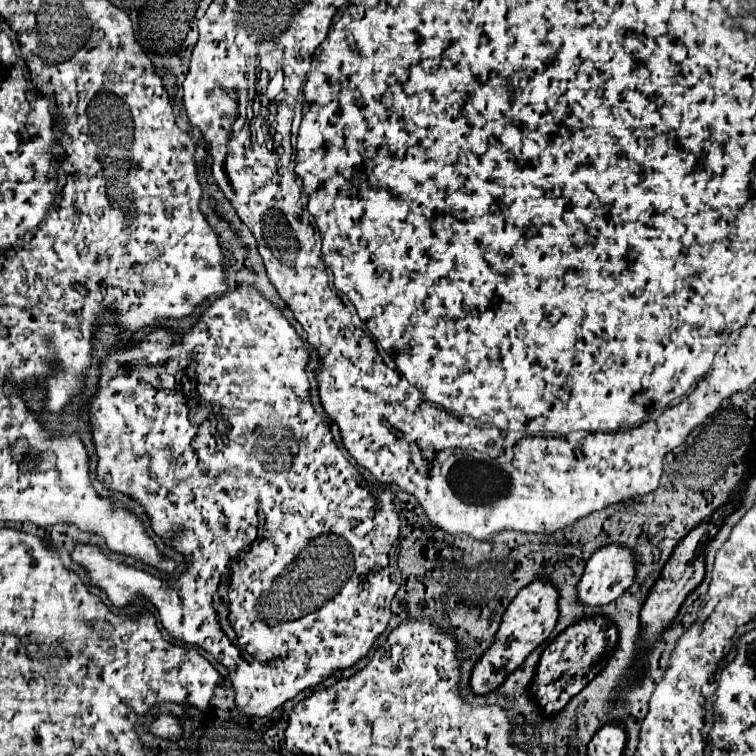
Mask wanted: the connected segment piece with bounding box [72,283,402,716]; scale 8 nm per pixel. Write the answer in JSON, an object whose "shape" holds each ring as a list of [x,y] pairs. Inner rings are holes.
{"shape":[[[239,283],[230,293],[216,297],[212,306],[202,314],[202,320],[182,336],[174,336],[166,330],[150,332],[142,342],[130,350],[118,350],[102,360],[100,390],[90,406],[90,422],[94,426],[94,446],[98,452],[98,478],[108,490],[124,492],[136,498],[152,518],[152,528],[160,534],[166,544],[174,546],[178,552],[188,556],[188,568],[178,580],[158,580],[144,570],[118,564],[100,554],[96,546],[78,544],[72,552],[72,560],[88,570],[92,584],[104,588],[114,606],[126,606],[138,594],[146,596],[156,608],[162,626],[186,644],[196,644],[210,652],[220,664],[230,672],[230,680],[236,690],[236,706],[246,716],[268,716],[284,702],[292,700],[298,692],[314,688],[330,678],[334,672],[352,668],[358,660],[366,658],[378,636],[386,630],[392,612],[390,602],[400,586],[400,570],[396,566],[398,558],[398,500],[374,484],[370,484],[356,466],[352,466],[346,456],[336,446],[330,426],[318,416],[310,404],[310,384],[306,376],[308,352],[276,306],[260,296],[252,286]],[[130,368],[128,376],[120,376],[118,370]],[[300,606],[318,606],[316,610],[304,614]]]}

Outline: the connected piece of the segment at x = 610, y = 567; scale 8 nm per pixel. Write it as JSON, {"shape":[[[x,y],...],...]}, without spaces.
{"shape":[[[618,544],[594,552],[576,586],[582,606],[602,606],[616,600],[634,580],[636,556]]]}

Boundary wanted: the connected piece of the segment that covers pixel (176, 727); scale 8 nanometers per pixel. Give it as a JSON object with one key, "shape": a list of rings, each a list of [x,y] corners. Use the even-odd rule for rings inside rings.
{"shape":[[[160,714],[160,716],[152,722],[150,730],[152,730],[154,734],[162,736],[162,738],[170,738],[170,740],[180,738],[180,724],[178,724],[178,720],[176,720],[174,716],[170,716],[170,714]]]}

